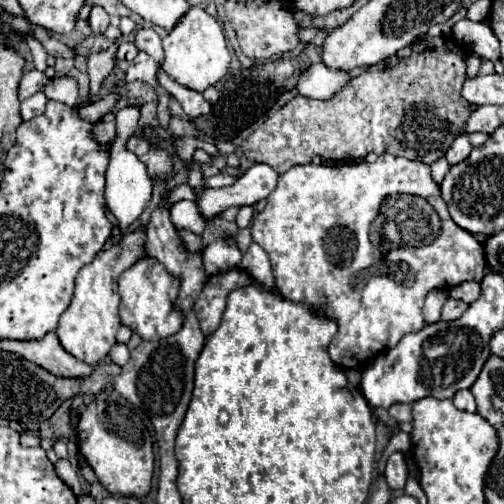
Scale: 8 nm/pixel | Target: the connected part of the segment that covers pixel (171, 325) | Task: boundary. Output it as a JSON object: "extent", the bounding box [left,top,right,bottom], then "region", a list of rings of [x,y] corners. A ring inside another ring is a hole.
{"extent":[118,256,184,340],"region":[[[146,256],[134,266],[124,270],[118,278],[120,290],[120,320],[142,340],[162,340],[176,334],[182,328],[184,316],[174,310],[180,280],[172,278],[158,260]]]}

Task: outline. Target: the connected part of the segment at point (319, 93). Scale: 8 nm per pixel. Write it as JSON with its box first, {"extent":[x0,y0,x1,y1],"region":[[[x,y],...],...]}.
{"extent":[296,64,348,100],"region":[[[312,64],[308,70],[300,74],[300,80],[296,84],[296,90],[300,96],[306,98],[318,98],[318,100],[328,100],[344,84],[348,84],[348,74],[346,72],[332,72],[324,64]]]}

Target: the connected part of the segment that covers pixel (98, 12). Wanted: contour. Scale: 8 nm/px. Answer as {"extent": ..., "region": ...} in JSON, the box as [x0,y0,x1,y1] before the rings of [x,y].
{"extent":[88,6,110,34],"region":[[[92,6],[88,24],[90,24],[90,28],[92,28],[96,34],[104,34],[104,30],[106,30],[108,24],[110,24],[110,16],[106,14],[104,8],[100,8],[100,6]]]}

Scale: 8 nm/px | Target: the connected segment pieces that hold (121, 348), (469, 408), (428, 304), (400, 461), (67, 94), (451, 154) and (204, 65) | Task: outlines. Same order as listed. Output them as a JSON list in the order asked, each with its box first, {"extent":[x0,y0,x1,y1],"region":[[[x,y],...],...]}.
[{"extent":[110,344,128,366],"region":[[[114,344],[112,350],[110,350],[110,358],[112,358],[114,364],[124,366],[128,362],[128,348],[126,348],[126,344]]]},{"extent":[452,390,476,412],"region":[[[458,390],[452,398],[454,406],[458,410],[466,410],[466,412],[476,412],[476,402],[474,402],[474,396],[470,390]]]},{"extent":[422,290,448,324],"region":[[[432,290],[426,296],[424,308],[422,308],[426,324],[434,324],[434,322],[440,320],[440,310],[442,310],[442,306],[444,306],[446,300],[448,300],[448,290]]]},{"extent":[386,452,408,490],"region":[[[394,452],[390,454],[388,462],[386,462],[386,482],[392,490],[402,490],[406,480],[408,480],[408,466],[406,466],[406,458],[404,452]]]},{"extent":[44,76,78,106],"region":[[[62,76],[62,78],[52,78],[46,88],[44,88],[44,94],[50,98],[50,100],[58,100],[58,102],[64,102],[68,106],[74,106],[76,104],[76,98],[78,98],[78,86],[72,78],[68,76]]]},{"extent":[446,134,472,166],"region":[[[460,134],[460,136],[452,142],[452,146],[448,148],[446,160],[448,160],[450,166],[460,164],[462,160],[466,160],[466,158],[470,156],[470,152],[472,152],[472,144],[468,142],[468,136],[466,136],[466,134]]]},{"extent":[162,6,230,92],"region":[[[192,6],[168,32],[168,36],[162,40],[164,46],[164,72],[174,78],[178,84],[204,92],[208,86],[216,84],[230,68],[230,54],[226,48],[226,40],[222,34],[222,28],[214,16],[210,16],[200,6]]]}]

